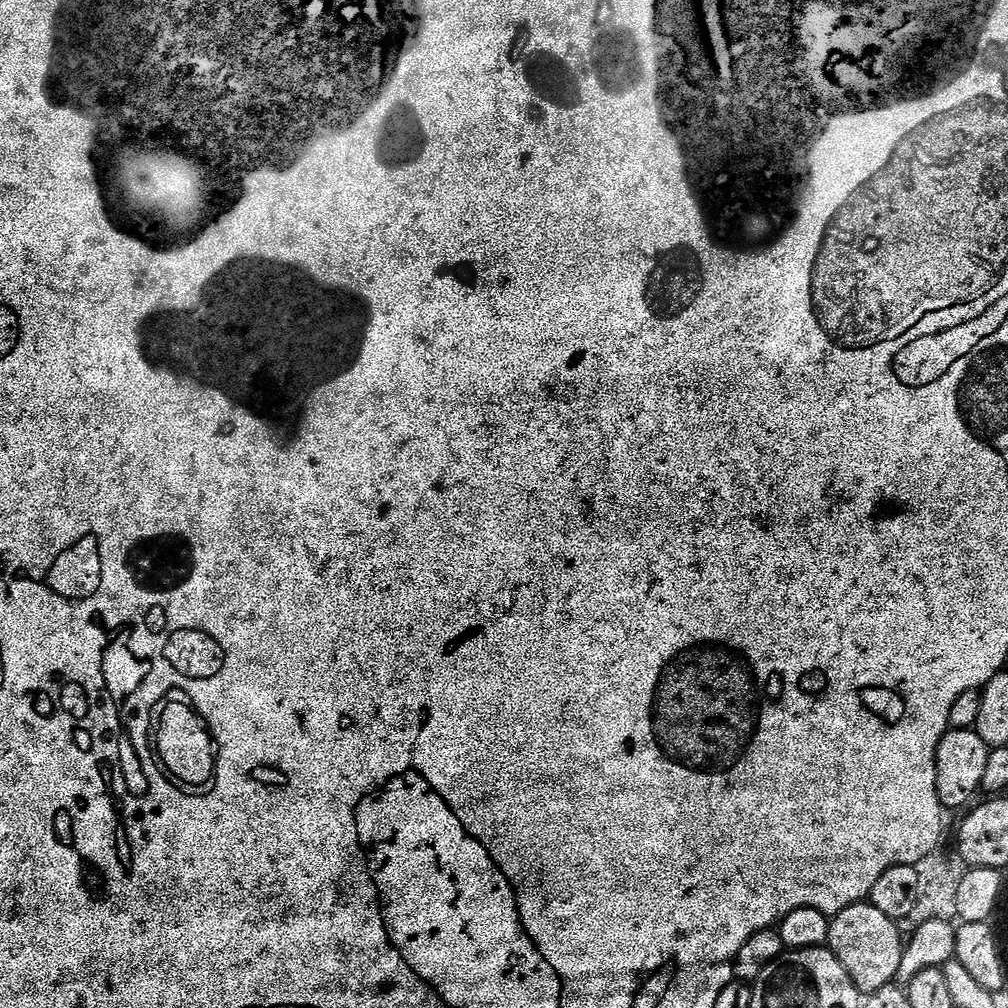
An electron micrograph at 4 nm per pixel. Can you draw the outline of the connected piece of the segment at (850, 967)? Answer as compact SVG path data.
M871 902L855 904L831 917L827 947L842 962L861 994L882 990L882 986L896 980L906 943L905 937L900 937L900 928L897 921L886 918Z

